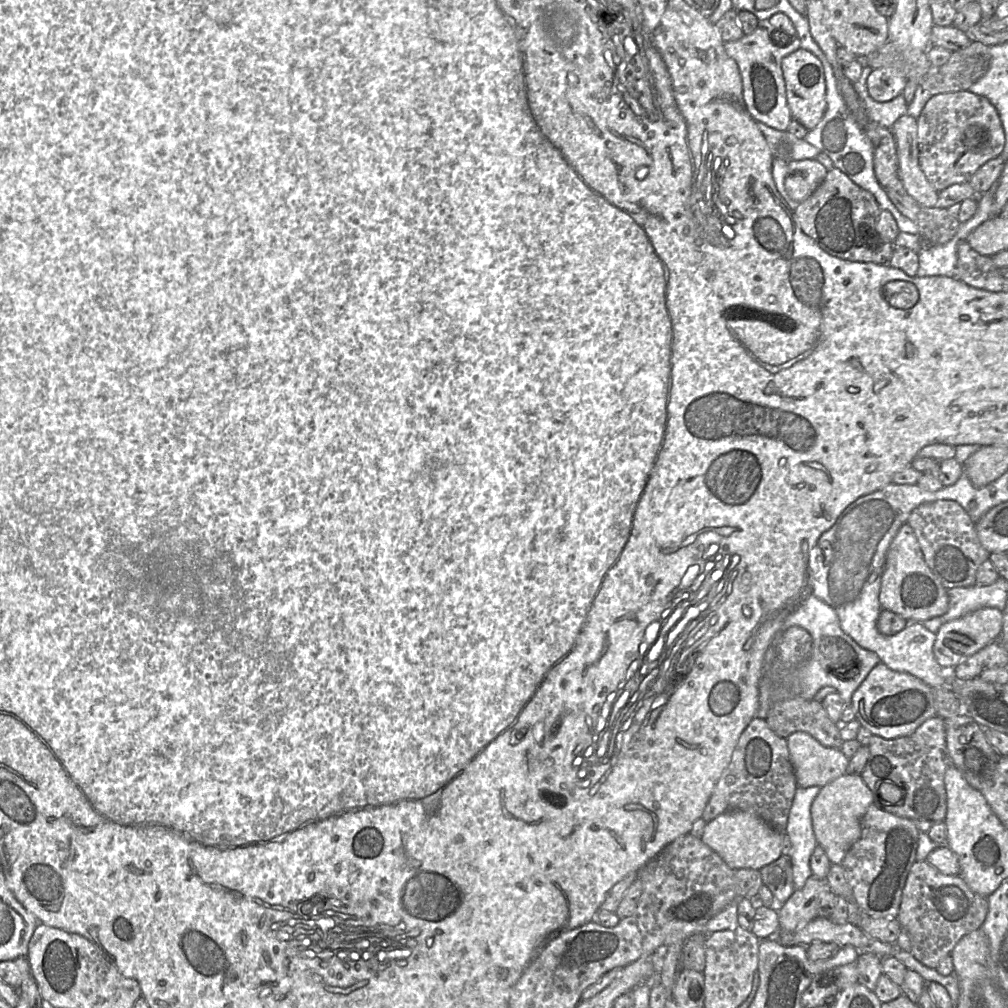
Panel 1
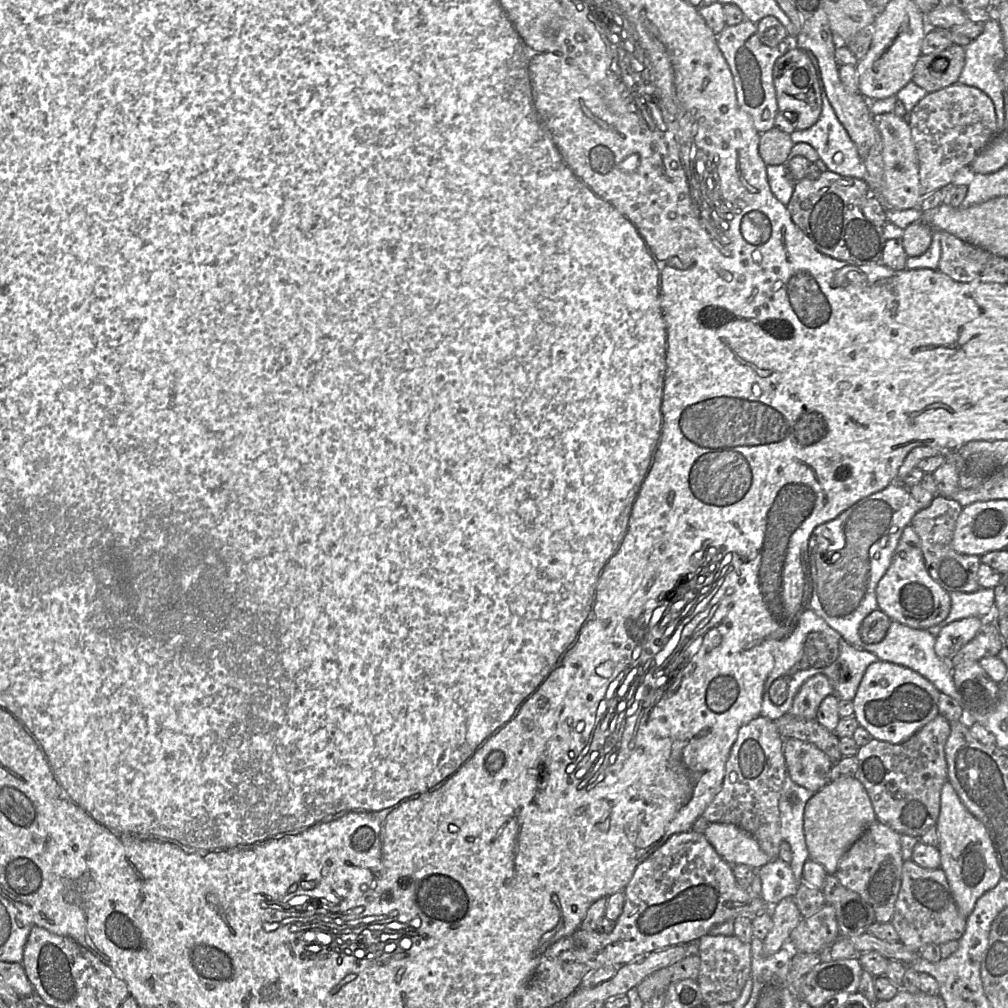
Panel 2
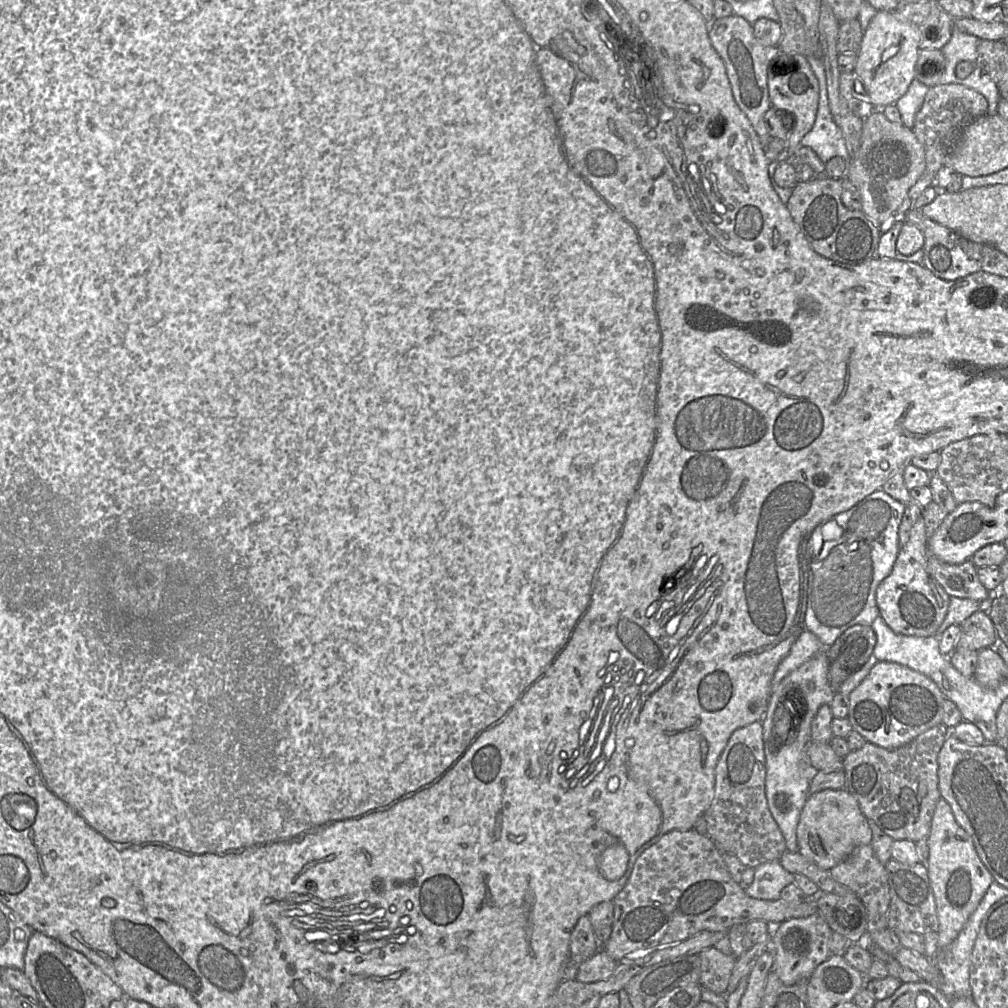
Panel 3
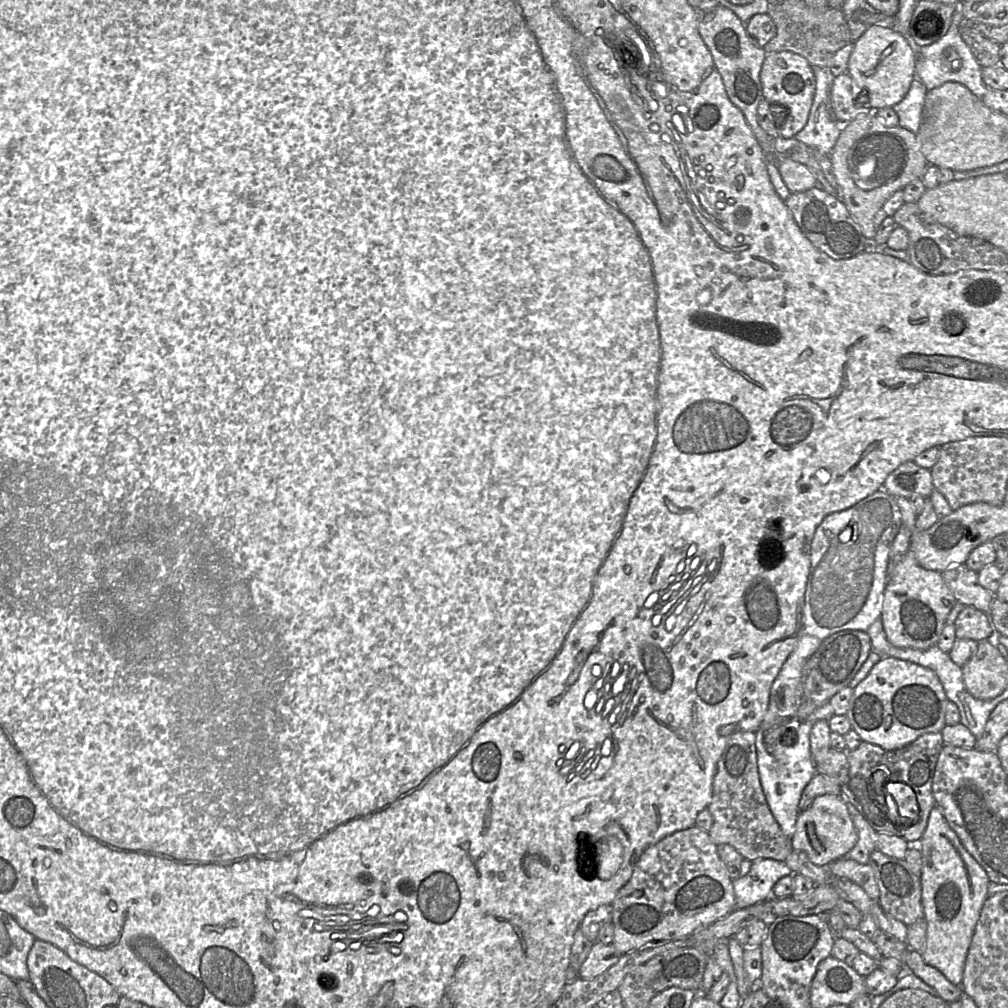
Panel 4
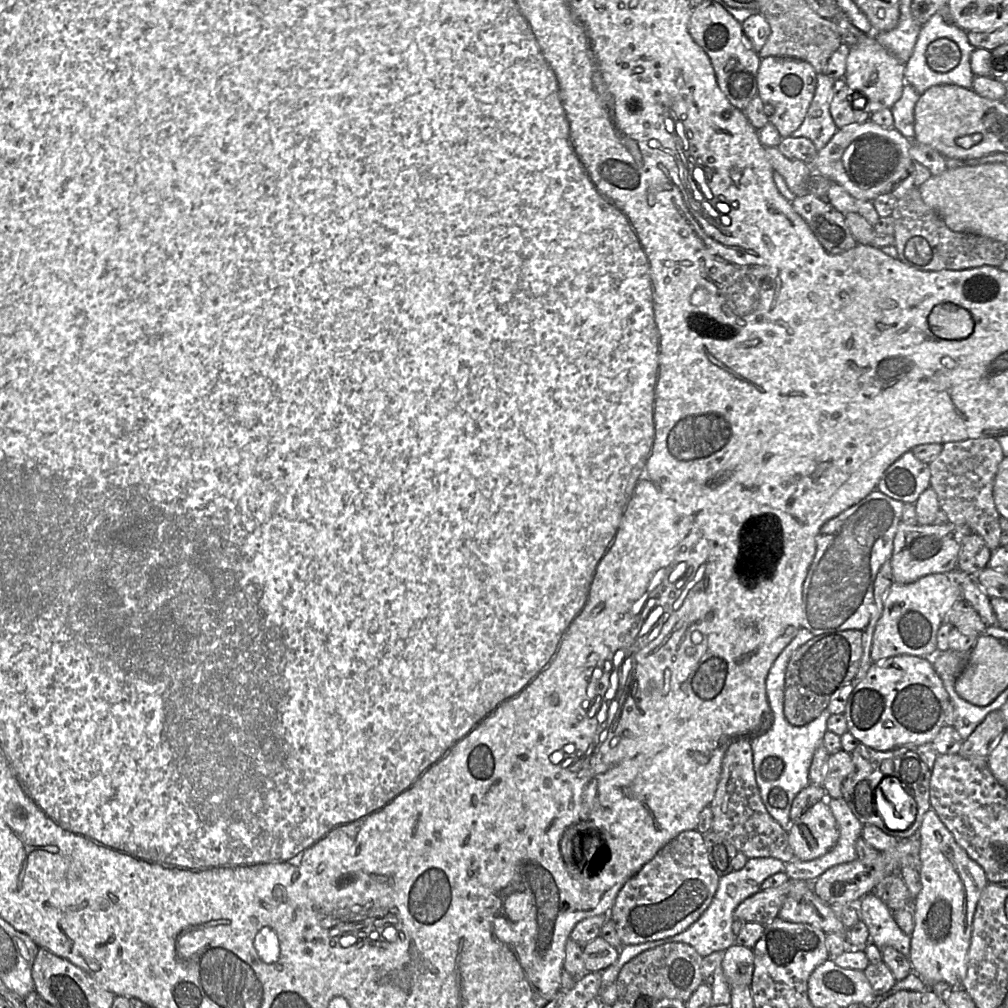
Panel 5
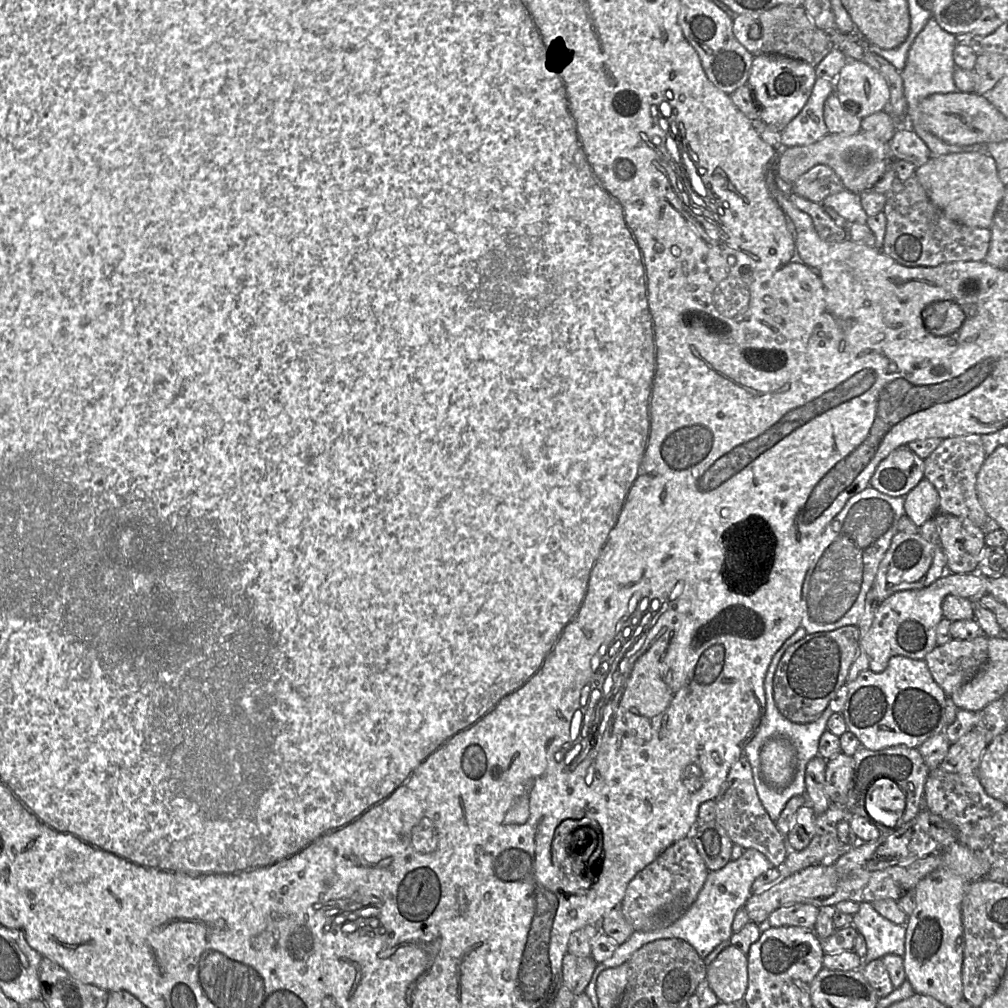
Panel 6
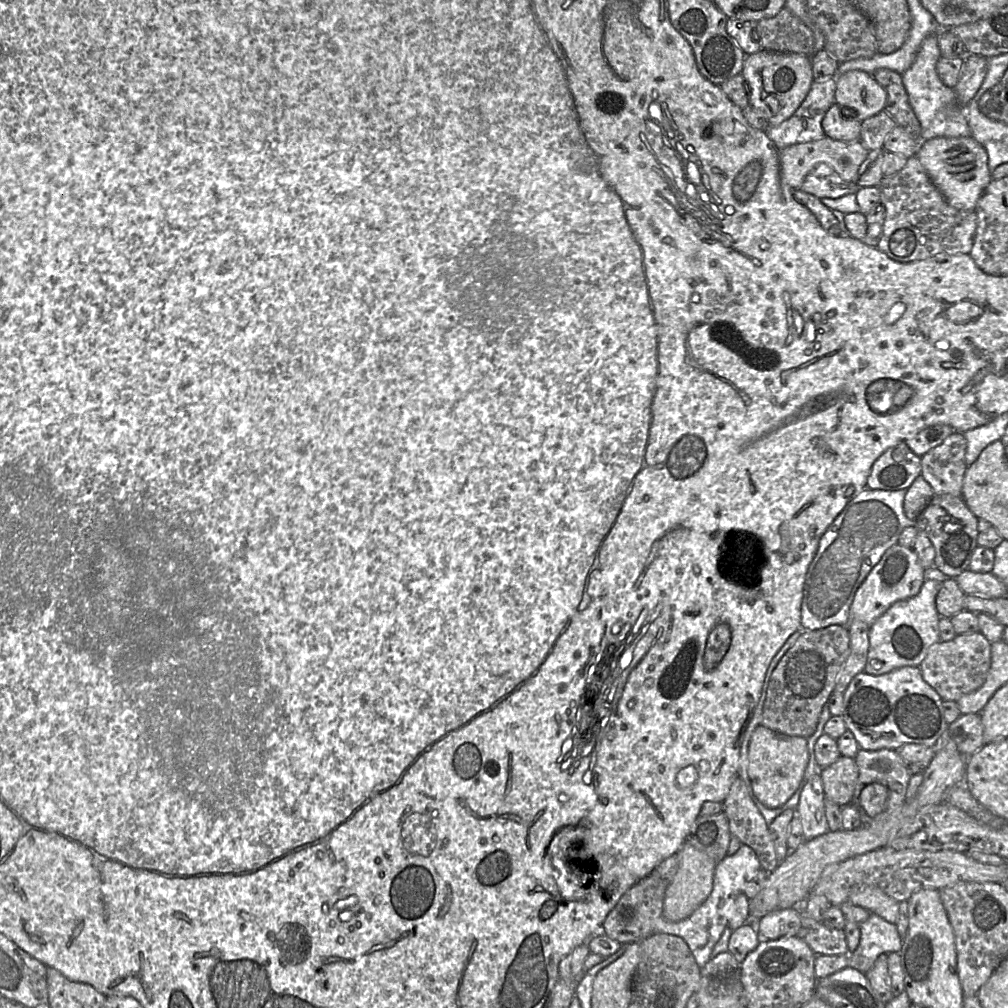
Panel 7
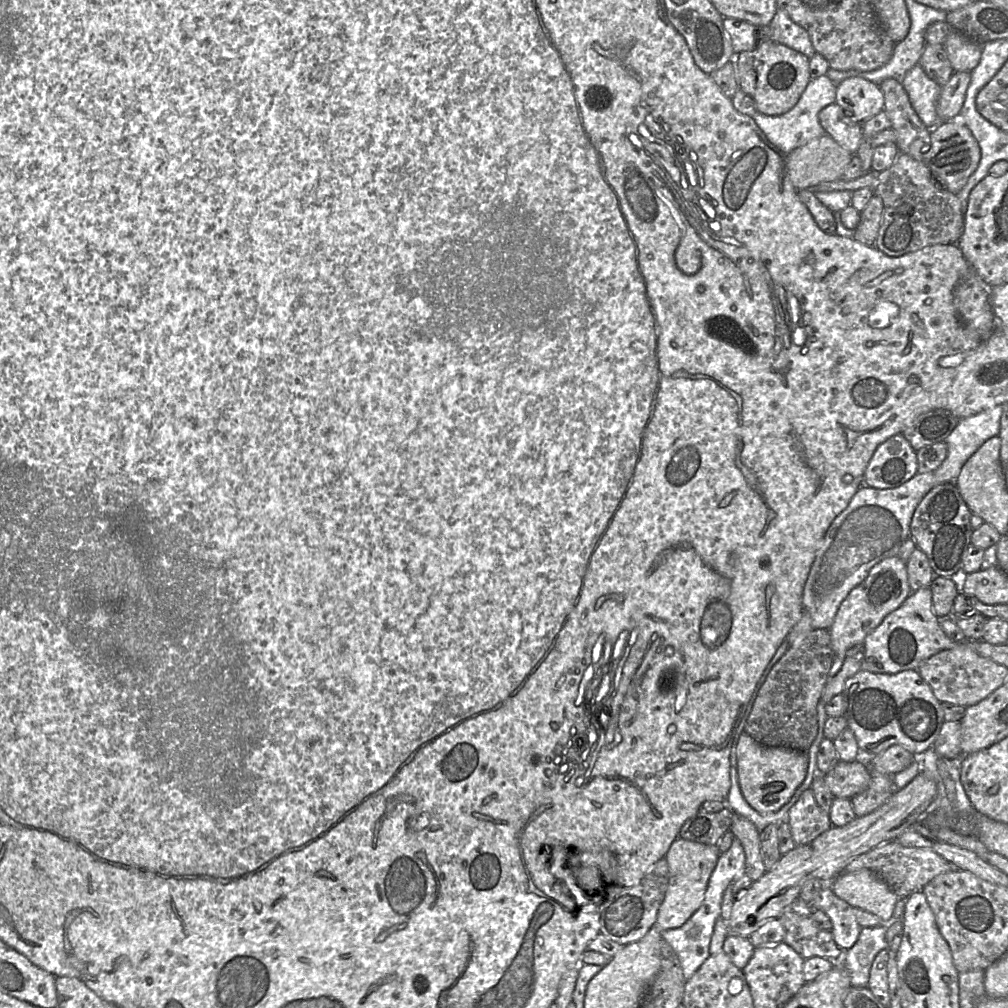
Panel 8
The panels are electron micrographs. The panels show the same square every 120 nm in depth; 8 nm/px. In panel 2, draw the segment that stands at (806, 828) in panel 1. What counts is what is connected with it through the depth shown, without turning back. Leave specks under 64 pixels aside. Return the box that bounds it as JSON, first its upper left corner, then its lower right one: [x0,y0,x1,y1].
[779,773,814,881]

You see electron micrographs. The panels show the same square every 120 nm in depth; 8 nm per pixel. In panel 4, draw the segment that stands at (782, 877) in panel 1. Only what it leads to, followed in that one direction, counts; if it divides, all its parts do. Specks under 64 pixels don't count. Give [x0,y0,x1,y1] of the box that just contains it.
[733,859,792,909]

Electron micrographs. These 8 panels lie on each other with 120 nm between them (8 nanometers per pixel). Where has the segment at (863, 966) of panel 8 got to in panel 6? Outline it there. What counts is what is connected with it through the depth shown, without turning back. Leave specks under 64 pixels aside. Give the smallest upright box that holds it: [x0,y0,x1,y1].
[853,903,906,966]

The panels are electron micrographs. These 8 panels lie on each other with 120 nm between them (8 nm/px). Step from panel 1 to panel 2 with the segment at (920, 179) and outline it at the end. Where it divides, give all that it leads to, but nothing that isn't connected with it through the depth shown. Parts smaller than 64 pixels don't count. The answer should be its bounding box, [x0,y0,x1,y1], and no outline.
[875,112,922,210]

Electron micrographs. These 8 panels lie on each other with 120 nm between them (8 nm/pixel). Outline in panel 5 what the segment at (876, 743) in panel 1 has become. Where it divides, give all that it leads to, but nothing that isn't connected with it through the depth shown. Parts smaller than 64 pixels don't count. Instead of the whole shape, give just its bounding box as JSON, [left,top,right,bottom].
[842,742,938,839]

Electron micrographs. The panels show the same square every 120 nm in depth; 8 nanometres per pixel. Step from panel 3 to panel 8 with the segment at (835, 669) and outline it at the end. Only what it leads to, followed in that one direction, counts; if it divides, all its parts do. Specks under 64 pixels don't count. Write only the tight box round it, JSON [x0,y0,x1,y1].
[744,629,834,751]

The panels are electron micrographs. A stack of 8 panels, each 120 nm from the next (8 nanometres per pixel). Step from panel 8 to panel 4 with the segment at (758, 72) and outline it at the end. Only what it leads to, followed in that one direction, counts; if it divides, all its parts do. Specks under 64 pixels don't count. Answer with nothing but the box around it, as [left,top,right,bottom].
[760,52,816,138]

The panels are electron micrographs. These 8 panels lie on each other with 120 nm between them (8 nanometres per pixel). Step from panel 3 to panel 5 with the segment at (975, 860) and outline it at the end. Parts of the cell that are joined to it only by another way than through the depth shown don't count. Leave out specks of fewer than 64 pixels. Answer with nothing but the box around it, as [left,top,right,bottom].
[909,807,990,988]

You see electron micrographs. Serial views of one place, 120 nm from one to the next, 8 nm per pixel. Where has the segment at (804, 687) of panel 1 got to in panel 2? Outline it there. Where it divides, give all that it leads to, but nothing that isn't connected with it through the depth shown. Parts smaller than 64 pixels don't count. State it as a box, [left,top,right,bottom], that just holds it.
[760,609,879,721]

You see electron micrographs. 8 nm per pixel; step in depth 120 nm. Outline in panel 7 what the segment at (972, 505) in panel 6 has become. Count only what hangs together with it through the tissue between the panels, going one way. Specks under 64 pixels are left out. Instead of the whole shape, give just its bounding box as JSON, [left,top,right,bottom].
[921,432,968,497]

